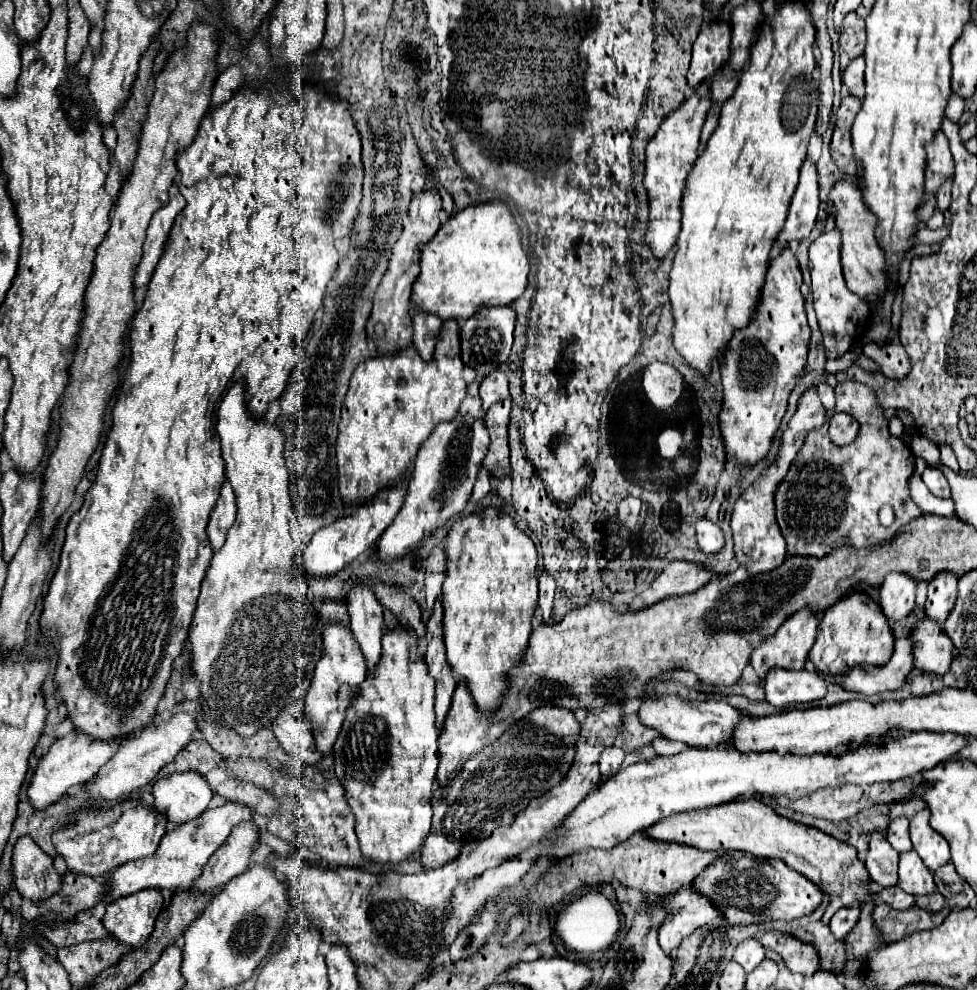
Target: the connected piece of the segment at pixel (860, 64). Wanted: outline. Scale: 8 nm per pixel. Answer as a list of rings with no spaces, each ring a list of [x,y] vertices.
[[[854,58],[846,70],[842,72],[842,84],[846,86],[848,94],[862,100],[864,98],[864,58]]]

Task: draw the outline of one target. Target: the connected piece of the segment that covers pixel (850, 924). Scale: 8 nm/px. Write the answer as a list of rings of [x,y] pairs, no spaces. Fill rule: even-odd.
[[[852,904],[852,906],[848,906],[848,908],[840,908],[840,910],[832,916],[832,920],[830,920],[830,930],[832,930],[832,934],[834,934],[838,940],[842,940],[842,938],[854,928],[854,924],[858,922],[858,914],[860,914],[860,908],[858,908],[856,904]]]

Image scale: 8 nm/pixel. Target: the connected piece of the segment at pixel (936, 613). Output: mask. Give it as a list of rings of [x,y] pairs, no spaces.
[[[940,574],[940,578],[934,578],[928,582],[928,600],[926,600],[926,616],[936,620],[938,624],[944,624],[948,614],[952,612],[956,602],[956,578],[952,574]]]

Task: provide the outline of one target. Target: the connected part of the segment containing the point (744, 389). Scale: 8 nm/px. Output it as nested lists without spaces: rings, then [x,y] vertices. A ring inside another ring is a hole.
[[[784,248],[770,260],[762,298],[752,322],[732,336],[724,352],[720,366],[724,384],[720,430],[726,454],[736,460],[736,466],[750,468],[768,454],[772,436],[786,412],[788,396],[804,372],[810,328],[800,284],[802,274],[798,260],[790,248]]]

